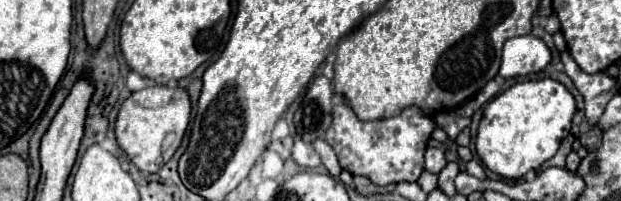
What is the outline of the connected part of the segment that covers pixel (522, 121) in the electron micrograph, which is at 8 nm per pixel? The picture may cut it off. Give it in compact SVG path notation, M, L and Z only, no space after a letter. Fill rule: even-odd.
M535 79L515 83L485 105L475 139L477 155L493 173L505 179L519 179L557 153L561 141L569 135L573 113L575 99L559 81Z

